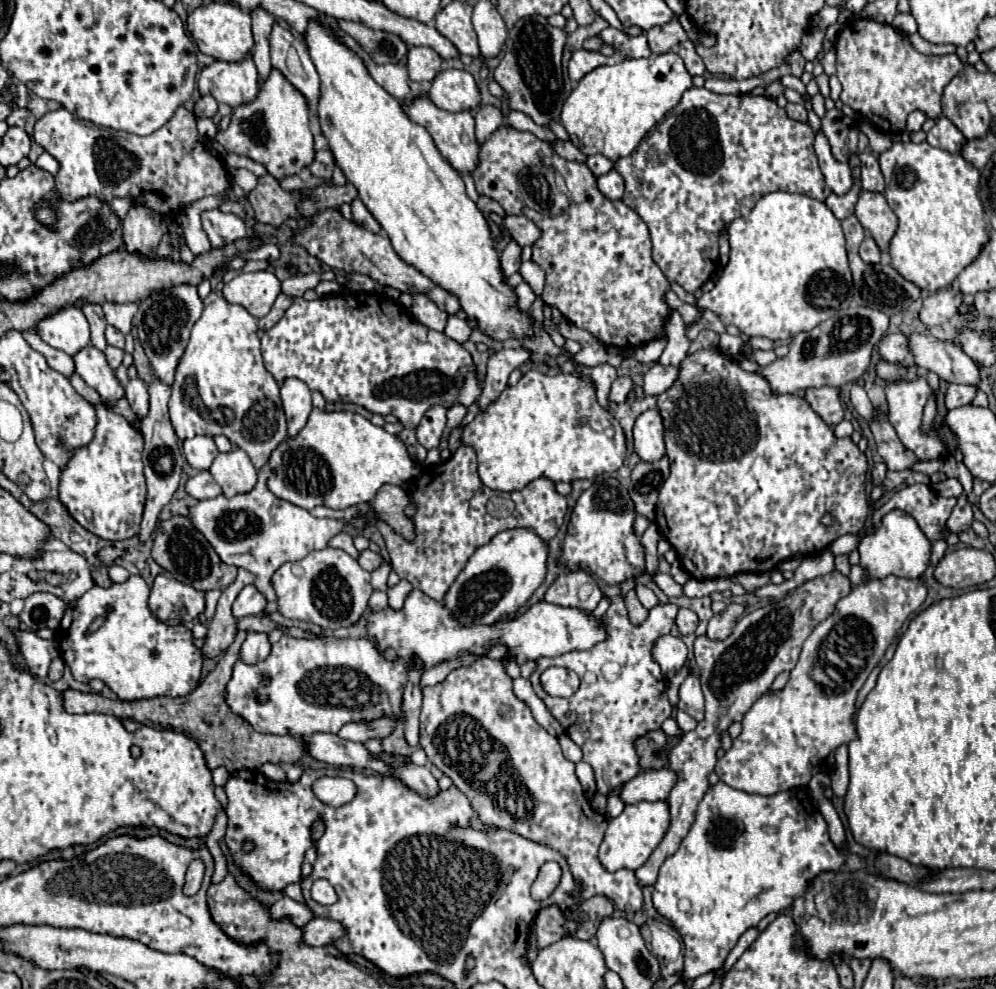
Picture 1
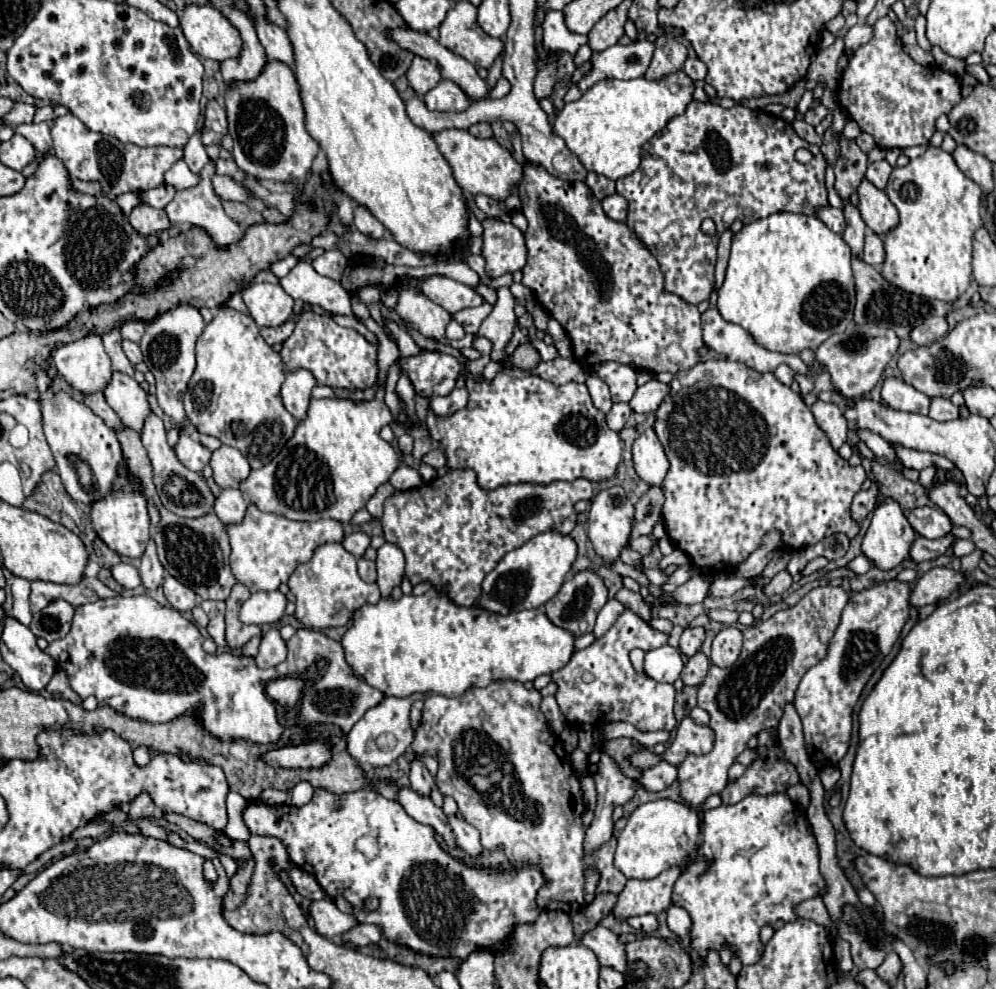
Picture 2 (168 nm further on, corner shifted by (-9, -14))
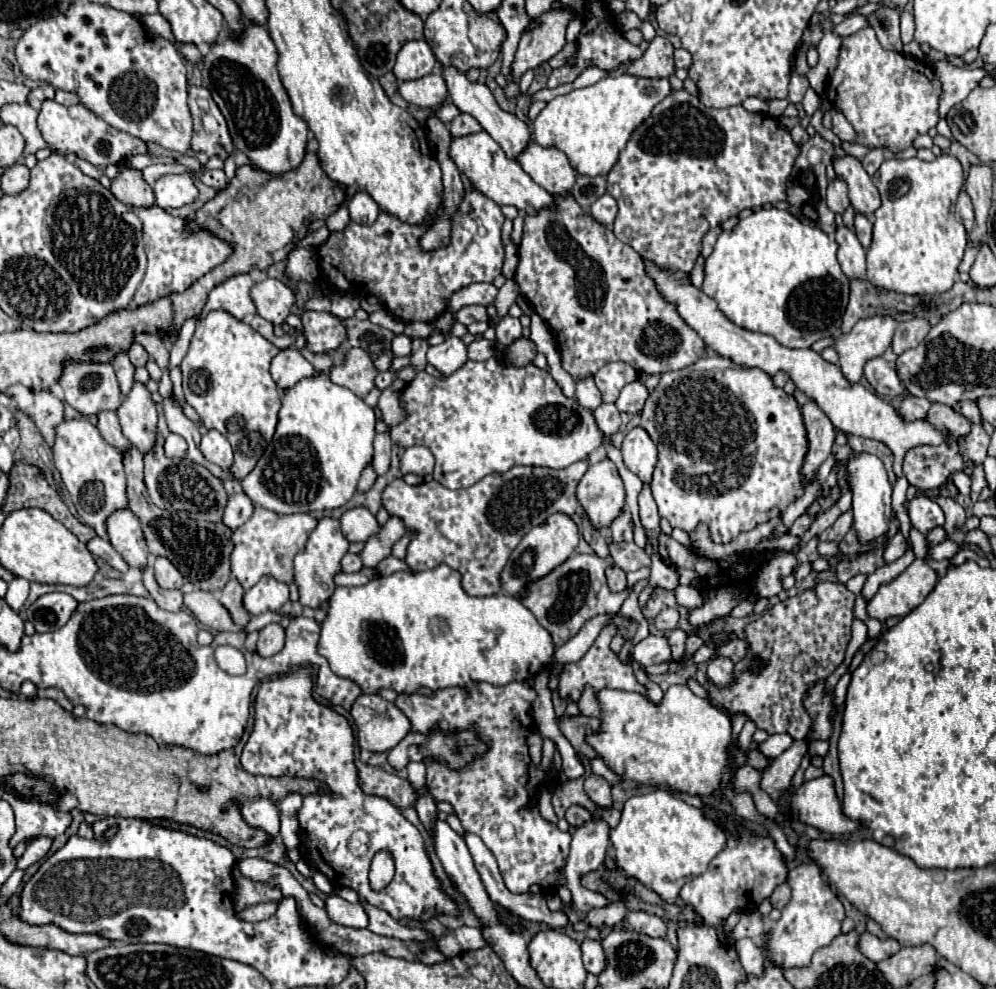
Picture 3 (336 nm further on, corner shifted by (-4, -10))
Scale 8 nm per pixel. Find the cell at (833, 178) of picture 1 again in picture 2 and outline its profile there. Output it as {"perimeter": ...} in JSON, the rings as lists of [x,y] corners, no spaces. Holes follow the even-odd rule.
{"perimeter":[[[843,199],[843,213],[845,213],[845,223],[847,223],[843,241],[851,247],[855,255],[861,255],[863,239],[865,239],[865,223],[859,215],[859,209],[849,199]]]}

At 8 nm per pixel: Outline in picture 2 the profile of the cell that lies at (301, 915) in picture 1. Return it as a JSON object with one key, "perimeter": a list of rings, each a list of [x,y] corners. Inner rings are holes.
{"perimeter":[[[325,899],[311,901],[311,905],[307,907],[307,917],[309,921],[313,921],[315,931],[327,939],[335,939],[337,935],[357,925],[357,921],[349,913],[339,911],[335,903],[325,901]]]}

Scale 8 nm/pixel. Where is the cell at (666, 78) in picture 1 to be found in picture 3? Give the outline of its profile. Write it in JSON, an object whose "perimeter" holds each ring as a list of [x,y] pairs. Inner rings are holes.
{"perimeter":[[[628,73],[604,77],[598,83],[574,89],[568,95],[552,99],[532,123],[532,139],[540,147],[560,149],[578,175],[608,175],[628,135],[650,115],[652,107],[670,95],[668,79],[642,79]]]}

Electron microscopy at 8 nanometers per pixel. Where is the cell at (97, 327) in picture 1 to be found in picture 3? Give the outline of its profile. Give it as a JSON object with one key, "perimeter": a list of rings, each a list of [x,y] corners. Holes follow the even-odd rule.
{"perimeter":[[[118,355],[112,363],[114,371],[116,371],[116,377],[118,377],[118,383],[120,383],[120,389],[122,389],[122,397],[126,399],[126,395],[130,393],[132,385],[134,385],[134,365],[130,363],[128,355]]]}

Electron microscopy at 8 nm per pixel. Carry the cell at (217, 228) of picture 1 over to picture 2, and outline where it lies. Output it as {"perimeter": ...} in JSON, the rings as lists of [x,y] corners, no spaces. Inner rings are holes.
{"perimeter":[[[209,161],[203,169],[201,169],[201,183],[191,187],[191,189],[183,189],[183,191],[177,191],[175,199],[165,207],[169,219],[173,225],[191,225],[191,227],[199,227],[201,231],[207,233],[207,237],[217,245],[217,247],[229,247],[233,243],[239,243],[245,235],[245,229],[239,227],[231,217],[225,215],[223,211],[223,205],[221,205],[221,199],[213,193],[213,187],[211,187],[211,177],[215,175],[215,161]]]}

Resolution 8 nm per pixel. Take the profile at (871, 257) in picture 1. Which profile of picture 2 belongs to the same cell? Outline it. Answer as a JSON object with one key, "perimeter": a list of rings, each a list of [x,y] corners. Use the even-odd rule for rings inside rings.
{"perimeter":[[[867,231],[865,235],[865,249],[863,249],[863,261],[869,265],[883,265],[885,261],[885,247],[879,235],[875,235],[873,231]]]}

